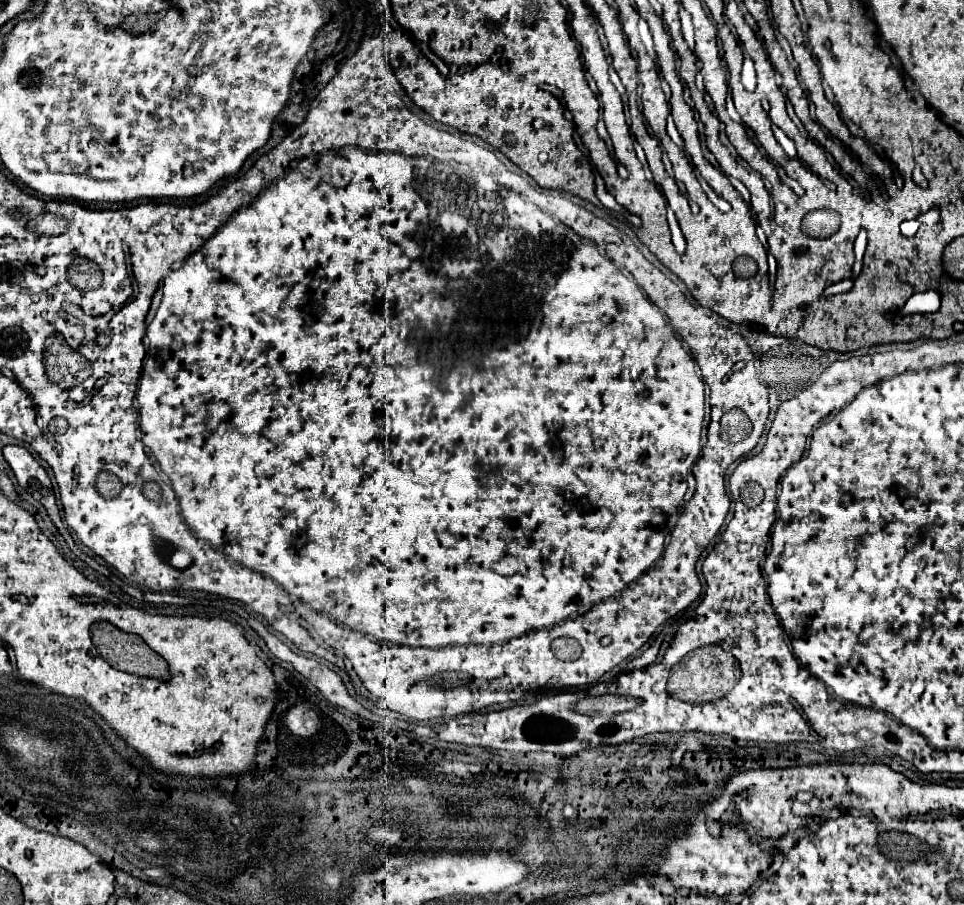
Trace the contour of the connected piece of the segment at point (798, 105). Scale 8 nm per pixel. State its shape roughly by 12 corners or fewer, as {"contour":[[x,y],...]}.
{"contour":[[789,99],[801,123],[807,123],[809,101]]}

